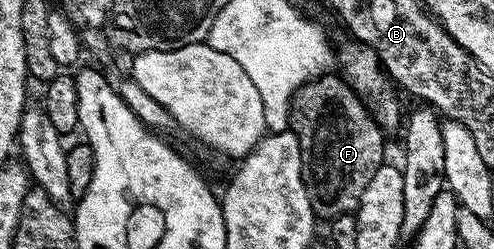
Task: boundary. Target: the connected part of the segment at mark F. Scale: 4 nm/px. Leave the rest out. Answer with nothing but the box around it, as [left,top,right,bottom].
[289,74,384,222]

